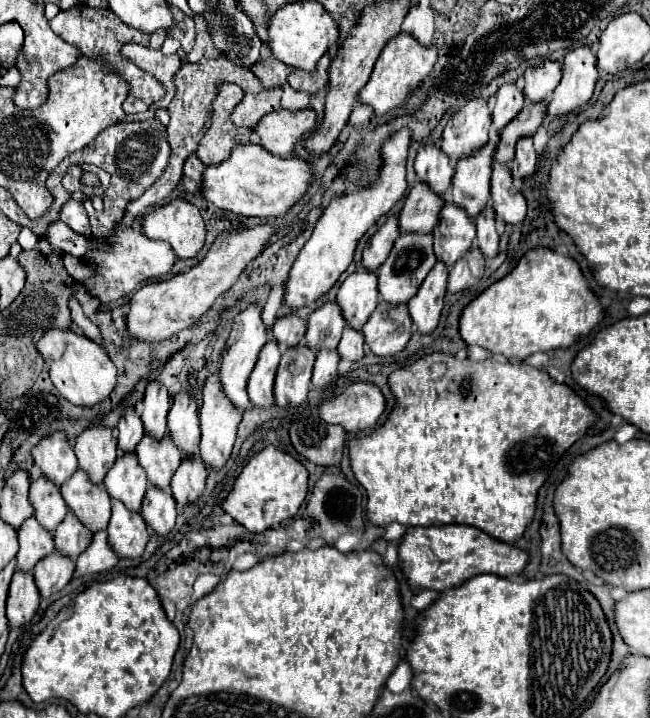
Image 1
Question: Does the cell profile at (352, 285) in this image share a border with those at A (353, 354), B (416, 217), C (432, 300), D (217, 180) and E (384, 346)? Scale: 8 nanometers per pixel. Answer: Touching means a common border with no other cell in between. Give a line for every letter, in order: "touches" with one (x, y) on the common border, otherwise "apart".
A: touches (353, 328)
B: apart
C: apart
D: apart
E: touches (369, 316)

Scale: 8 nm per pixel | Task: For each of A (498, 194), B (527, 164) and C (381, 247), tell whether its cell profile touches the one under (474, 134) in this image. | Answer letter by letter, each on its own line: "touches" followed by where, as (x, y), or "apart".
A: apart
B: apart
C: apart

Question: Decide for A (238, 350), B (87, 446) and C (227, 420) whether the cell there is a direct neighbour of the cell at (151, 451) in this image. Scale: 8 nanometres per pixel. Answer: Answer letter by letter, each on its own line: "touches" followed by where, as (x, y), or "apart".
A: apart
B: apart
C: apart

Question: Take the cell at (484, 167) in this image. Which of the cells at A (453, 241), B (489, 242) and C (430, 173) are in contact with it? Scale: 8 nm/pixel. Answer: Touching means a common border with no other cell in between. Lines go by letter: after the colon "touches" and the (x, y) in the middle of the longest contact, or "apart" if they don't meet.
A: touches (462, 210)
B: touches (481, 210)
C: touches (451, 180)

